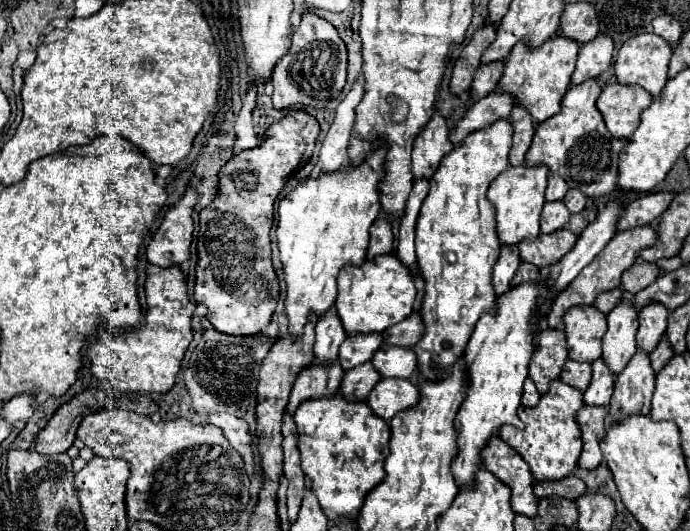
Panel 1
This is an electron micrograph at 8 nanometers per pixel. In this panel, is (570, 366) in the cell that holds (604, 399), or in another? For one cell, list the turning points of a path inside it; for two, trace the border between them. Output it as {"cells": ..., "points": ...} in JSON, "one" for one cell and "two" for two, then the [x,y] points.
{"cells":"two","points":[[583,394],[586,392],[586,389],[588,388],[588,385],[590,384],[592,378],[591,364]]}

